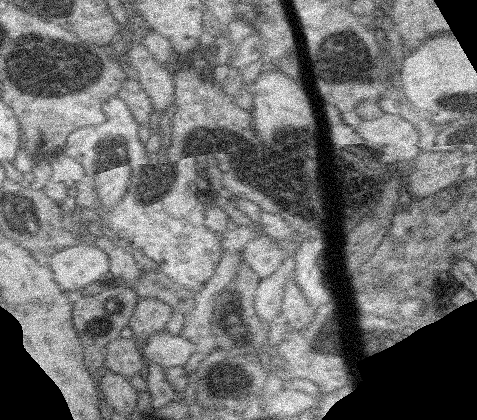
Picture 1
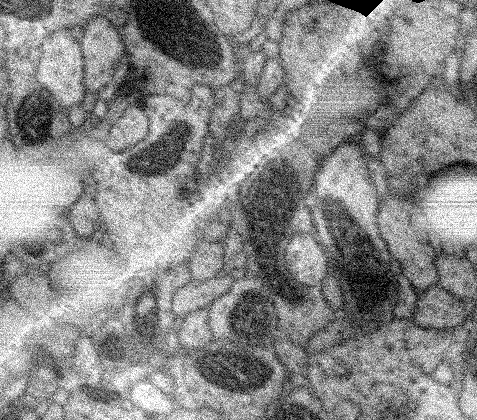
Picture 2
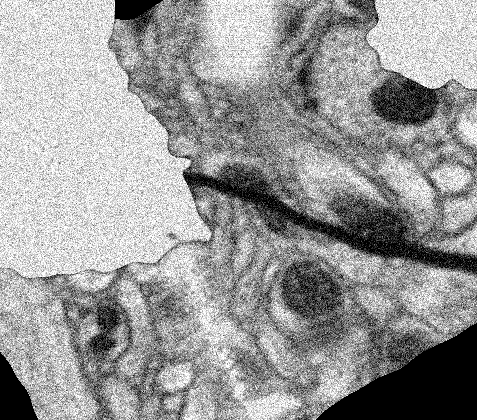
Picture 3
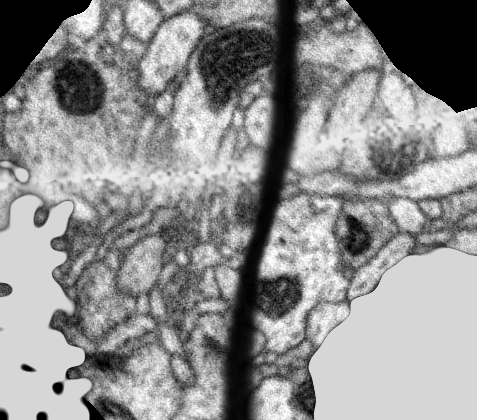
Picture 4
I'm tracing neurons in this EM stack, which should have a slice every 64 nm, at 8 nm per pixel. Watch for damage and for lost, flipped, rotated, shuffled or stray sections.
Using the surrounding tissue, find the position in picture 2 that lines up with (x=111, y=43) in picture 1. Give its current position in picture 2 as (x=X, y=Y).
(x=236, y=41)

